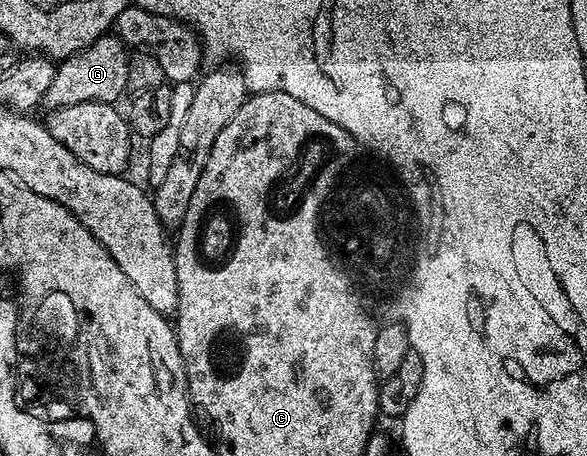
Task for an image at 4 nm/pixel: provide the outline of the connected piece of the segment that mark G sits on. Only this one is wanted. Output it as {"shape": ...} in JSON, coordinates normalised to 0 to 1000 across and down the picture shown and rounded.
{"shape":[[[194,79],[167,83],[152,105],[124,123],[106,129],[94,147],[90,184],[83,184],[77,224],[82,235],[116,232],[140,224],[201,226],[201,215],[213,206],[220,175],[218,103]]]}

